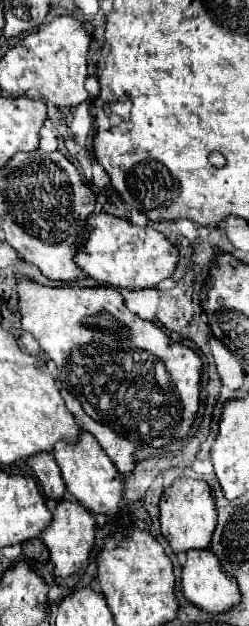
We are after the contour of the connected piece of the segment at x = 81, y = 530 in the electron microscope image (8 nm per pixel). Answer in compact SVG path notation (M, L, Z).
M69 499L57 501L51 525L41 533L41 541L49 549L49 557L51 557L51 563L55 565L57 577L61 577L61 579L65 579L69 575L81 577L87 567L89 551L95 541L95 519L77 501L69 501Z

